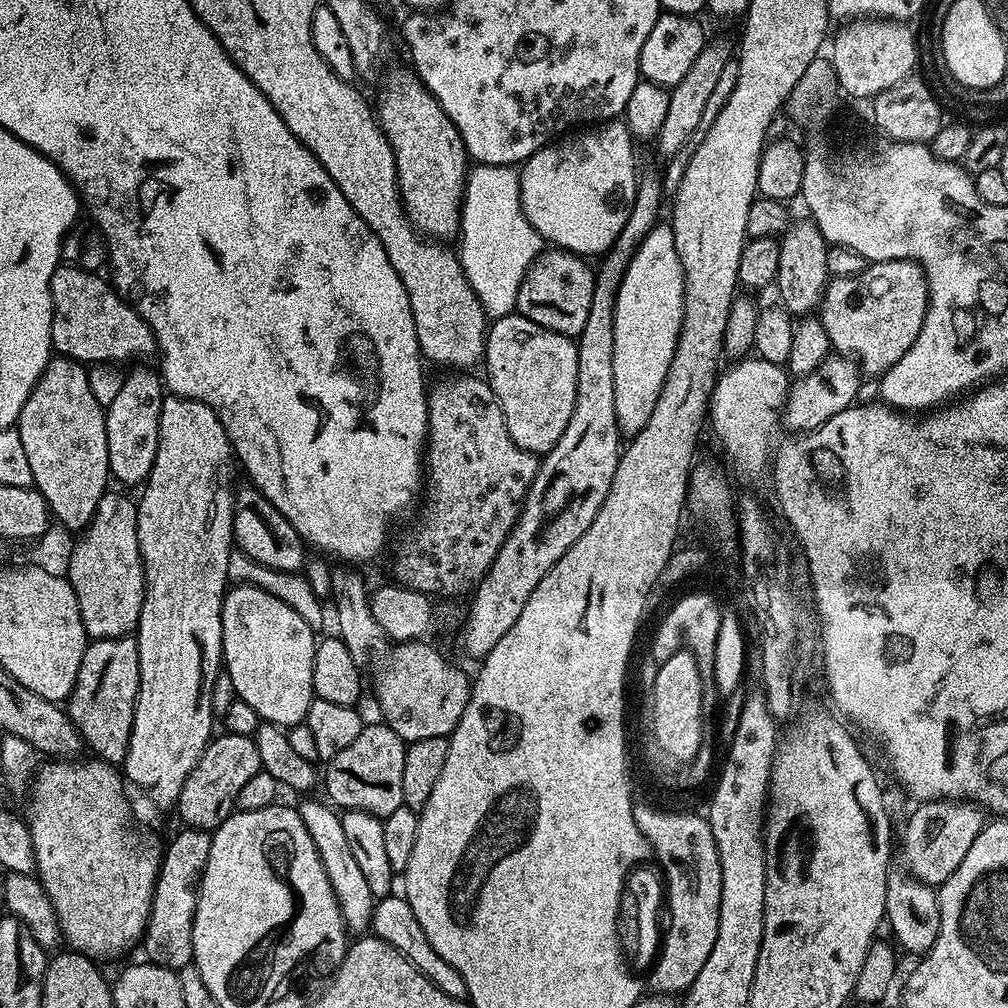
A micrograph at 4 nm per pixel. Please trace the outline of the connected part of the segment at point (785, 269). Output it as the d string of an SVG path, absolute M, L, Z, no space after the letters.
M804 218L801 224L793 223L788 231L779 237L779 241L778 274L776 275L774 292L780 295L779 303L785 311L791 313L796 318L807 317L819 309L824 290L828 287L830 275L826 266L826 258L830 245L822 238L822 230L818 230L818 226L808 218Z

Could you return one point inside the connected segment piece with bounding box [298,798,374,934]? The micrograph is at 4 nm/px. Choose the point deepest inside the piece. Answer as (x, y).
(322, 821)

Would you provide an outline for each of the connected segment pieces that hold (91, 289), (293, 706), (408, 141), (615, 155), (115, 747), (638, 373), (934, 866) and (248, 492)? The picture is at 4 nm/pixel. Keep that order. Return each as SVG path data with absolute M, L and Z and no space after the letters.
M61 266L54 270L54 278L50 278L50 290L52 291L52 346L53 349L61 356L68 356L71 360L79 360L81 364L85 366L93 366L92 364L104 364L107 360L136 360L132 362L140 362L143 356L148 356L157 351L156 339L154 334L150 330L150 326L143 320L140 315L135 312L131 306L123 300L123 298L117 294L115 288L107 279L103 280L103 275L87 272L81 268L74 268L71 266Z
M237 583L224 593L222 606L222 661L223 671L228 672L237 697L250 710L260 715L266 724L275 724L285 730L307 721L312 691L312 667L318 636L310 626L282 599L256 585Z
M411 67L396 68L392 73L389 71L383 77L384 85L380 88L380 101L375 101L374 111L380 128L384 131L384 136L390 142L392 153L394 154L394 162L396 163L396 186L400 190L400 201L404 203L404 212L408 216L408 221L412 227L419 230L421 233L427 234L432 238L444 238L440 236L448 236L457 231L458 228L458 209L464 198L464 187L468 181L470 171L470 160L464 151L464 141L460 139L460 132L454 126L454 122L450 122L450 118L442 110L442 106L429 94L427 88L421 84L416 76L415 71Z
M617 118L601 123L599 126L588 126L583 130L573 131L571 134L565 135L563 138L539 148L533 156L524 161L522 167L519 169L520 201L522 202L522 210L526 214L530 226L534 226L534 230L538 230L538 234L543 236L549 245L555 246L557 249L564 249L565 252L575 253L581 258L591 258L590 256L596 255L596 257L599 257L601 254L607 252L612 247L612 243L618 238L618 234L622 234L622 226L626 226L626 218L630 218L632 207L634 206L638 175L636 176L636 152L632 149L632 144L634 145L634 137L627 123L623 119Z
M135 635L109 640L92 640L82 654L74 690L68 695L66 711L80 731L81 741L93 748L99 759L113 766L123 765L134 722L134 706L138 698L138 646Z
M660 222L650 230L650 234L640 243L638 250L630 258L614 302L614 410L621 437L636 436L642 430L642 426L650 422L650 414L654 414L658 394L662 394L662 386L666 382L666 374L670 370L674 350L678 346L683 317L682 262L674 246L674 234L671 227L667 223Z
M926 800L915 805L916 809L908 816L904 824L904 860L907 871L915 880L924 884L939 886L962 866L962 858L974 838L982 831L986 823L985 809L971 800Z
M245 486L236 492L232 535L237 549L270 570L299 573L305 567L306 545L303 538L257 488Z

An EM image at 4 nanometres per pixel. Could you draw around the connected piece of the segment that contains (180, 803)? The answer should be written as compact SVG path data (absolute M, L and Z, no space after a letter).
M225 731L223 735L209 740L202 758L198 758L186 782L182 782L182 790L174 805L175 811L180 811L183 823L187 827L203 832L213 833L218 826L222 826L222 822L232 815L236 808L236 799L242 786L246 786L249 778L254 778L254 774L262 771L258 746L253 737L230 731Z

